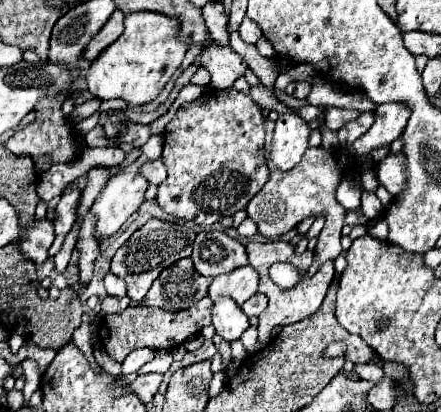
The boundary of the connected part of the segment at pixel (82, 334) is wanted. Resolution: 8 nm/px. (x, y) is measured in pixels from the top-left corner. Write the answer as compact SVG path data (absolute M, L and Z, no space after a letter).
M83 314L82 323L73 333L73 340L77 347L85 354L87 360L89 361L91 367L99 373L102 371L98 363L95 361L93 356L93 346L91 343L91 329L90 329L90 317L87 314Z

